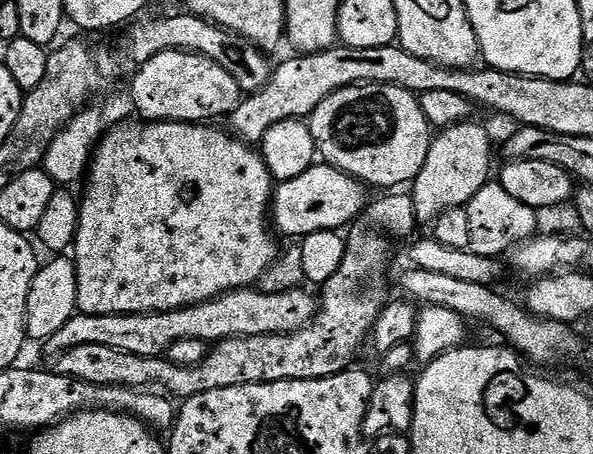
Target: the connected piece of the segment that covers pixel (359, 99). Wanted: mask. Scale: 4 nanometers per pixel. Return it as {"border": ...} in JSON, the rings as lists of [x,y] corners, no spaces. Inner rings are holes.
{"border":[[[357,84],[354,88],[337,90],[329,94],[329,98],[325,98],[321,106],[317,106],[317,110],[311,113],[309,123],[318,155],[326,163],[347,172],[364,186],[383,188],[379,190],[395,190],[410,185],[421,166],[425,166],[433,139],[433,129],[421,110],[419,96],[388,84]]]}

